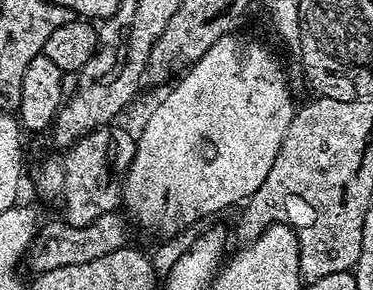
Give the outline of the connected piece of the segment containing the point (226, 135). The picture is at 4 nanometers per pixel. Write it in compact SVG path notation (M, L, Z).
M234 31L217 40L197 59L137 133L135 154L121 181L121 205L127 208L126 216L147 233L171 237L202 217L211 217L238 201L246 202L265 183L265 175L269 175L269 167L273 167L277 151L281 151L281 139L285 139L297 108L287 86L287 73L269 46L238 35Z

